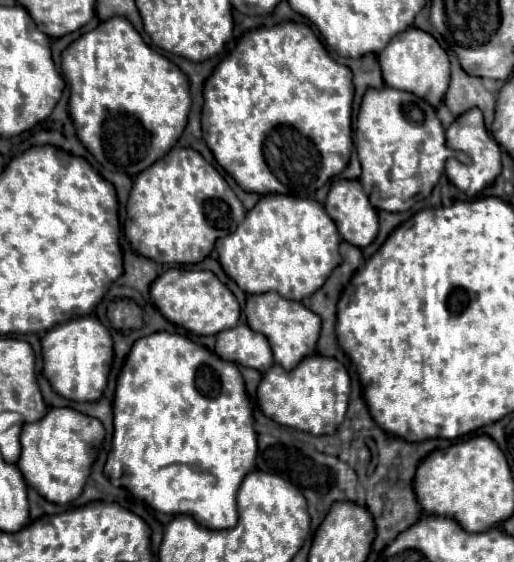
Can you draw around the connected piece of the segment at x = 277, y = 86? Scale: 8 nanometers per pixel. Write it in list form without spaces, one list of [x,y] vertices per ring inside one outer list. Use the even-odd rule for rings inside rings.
[[[283,24],[245,34],[235,52],[207,78],[203,96],[203,140],[217,164],[229,172],[245,192],[313,198],[319,188],[349,164],[353,146],[353,74],[347,66],[337,64],[329,56],[307,26]]]

